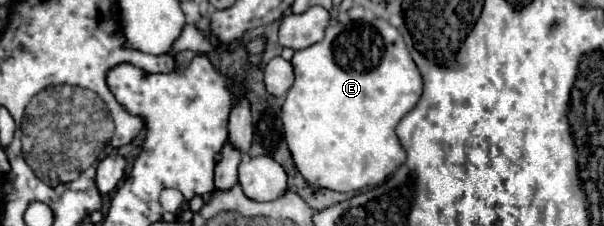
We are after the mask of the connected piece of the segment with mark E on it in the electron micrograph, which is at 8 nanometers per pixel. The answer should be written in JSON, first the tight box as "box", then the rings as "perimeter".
{"box":[280,20,422,192],"perimeter":[[[356,20],[350,24],[334,22],[326,28],[324,40],[298,50],[290,60],[294,84],[282,104],[280,120],[298,172],[314,186],[334,192],[354,192],[382,184],[404,160],[406,152],[396,136],[396,124],[414,108],[422,96],[422,76],[406,52],[402,34],[386,20]]]}

